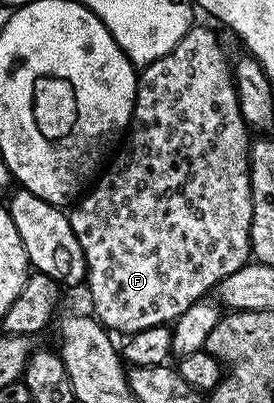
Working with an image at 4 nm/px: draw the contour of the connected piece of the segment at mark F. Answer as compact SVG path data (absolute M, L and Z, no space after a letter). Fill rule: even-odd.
M200 24L193 25L192 29L186 32L186 36L182 36L182 40L178 40L175 48L166 52L166 56L162 56L150 63L149 66L143 67L136 79L136 103L132 109L130 129L126 134L128 147L120 155L117 153L111 159L111 162L113 161L112 167L108 171L105 169L95 179L91 189L75 203L75 206L77 205L76 211L71 211L68 214L70 224L74 228L74 236L78 236L78 244L82 244L82 252L86 256L86 264L88 265L86 287L88 286L88 294L92 297L92 306L96 309L94 317L109 332L127 336L142 332L146 328L175 323L176 318L182 316L182 312L186 312L186 308L190 308L195 302L201 301L207 295L204 294L207 290L215 291L219 287L220 281L226 276L230 276L230 272L238 272L238 268L248 265L250 261L252 249L252 241L250 240L252 192L250 190L250 168L248 167L250 127L244 121L240 111L239 98L235 96L224 98L224 78L231 79L233 74L234 70L230 65L230 58L228 62L219 36ZM192 54L200 61L200 66L192 66Z

